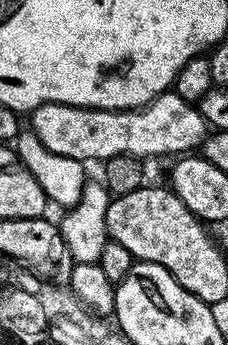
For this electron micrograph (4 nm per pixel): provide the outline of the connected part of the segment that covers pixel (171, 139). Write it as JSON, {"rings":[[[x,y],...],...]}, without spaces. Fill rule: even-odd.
{"rings":[[[169,90],[143,108],[130,110],[102,110],[79,108],[69,104],[43,104],[31,109],[30,131],[36,140],[62,158],[89,162],[105,162],[115,155],[179,157],[188,154],[208,135],[210,126],[202,118],[196,104],[186,102],[174,90]]]}

